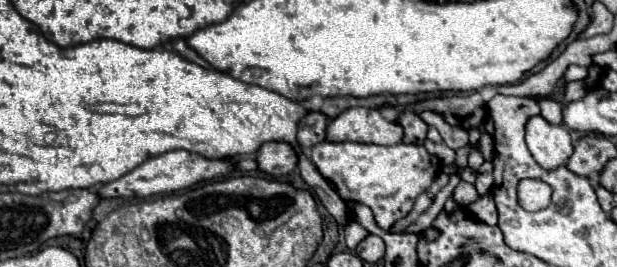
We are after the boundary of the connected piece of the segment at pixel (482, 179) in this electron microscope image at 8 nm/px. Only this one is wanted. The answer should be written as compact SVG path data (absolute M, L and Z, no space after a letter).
M485 160L483 166L477 170L477 182L475 182L479 196L487 194L491 190L491 184L493 184L493 164Z

